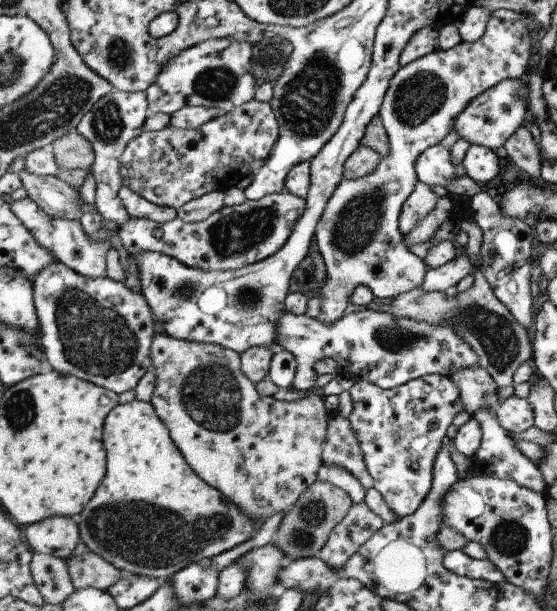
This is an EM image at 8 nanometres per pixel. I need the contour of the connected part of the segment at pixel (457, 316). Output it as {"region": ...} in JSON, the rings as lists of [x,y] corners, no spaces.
{"region":[[[480,271],[473,274],[471,286],[458,294],[428,292],[418,287],[397,296],[391,302],[391,313],[396,319],[412,319],[455,329],[460,340],[477,356],[477,364],[488,372],[498,388],[513,387],[514,370],[531,358],[532,347],[528,330],[514,320],[510,311],[494,296]]]}

